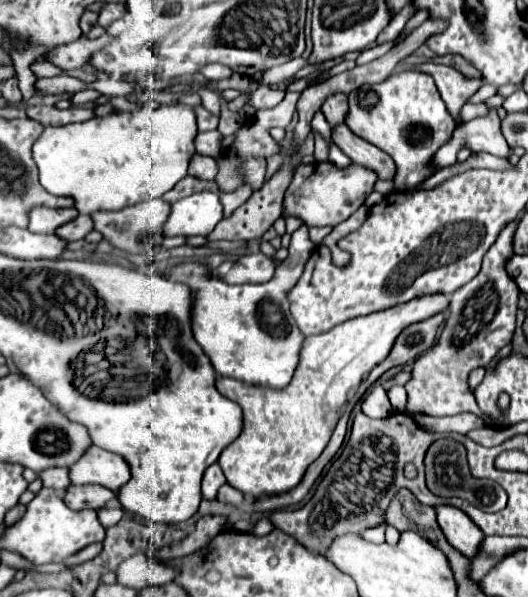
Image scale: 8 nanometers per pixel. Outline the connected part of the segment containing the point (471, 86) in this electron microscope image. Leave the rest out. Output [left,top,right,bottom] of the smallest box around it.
[413,63,483,119]

